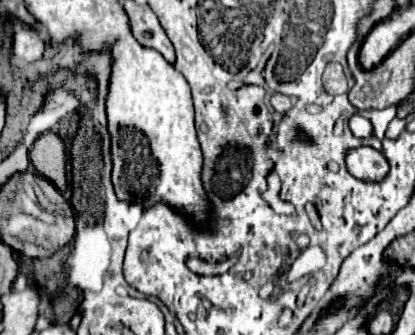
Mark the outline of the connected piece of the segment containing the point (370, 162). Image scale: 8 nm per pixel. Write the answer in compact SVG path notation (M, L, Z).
M357 147L347 153L347 169L361 181L381 181L389 173L385 155L373 147Z

